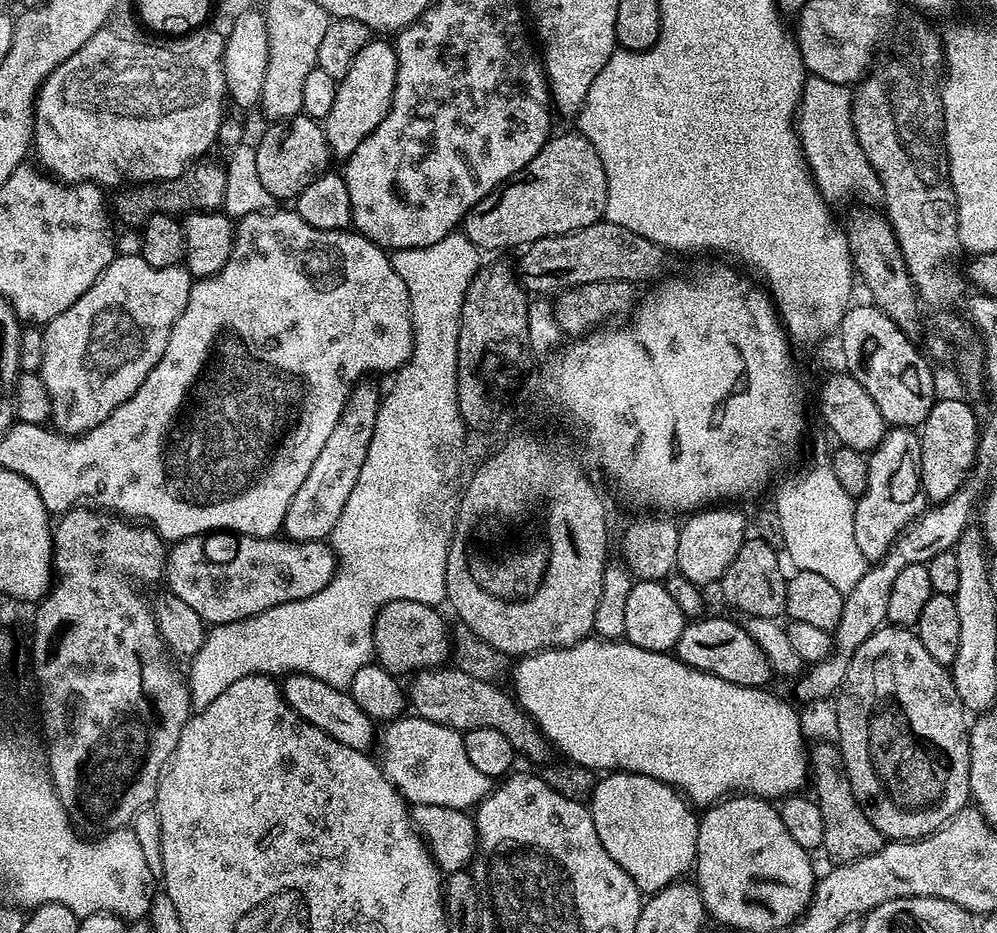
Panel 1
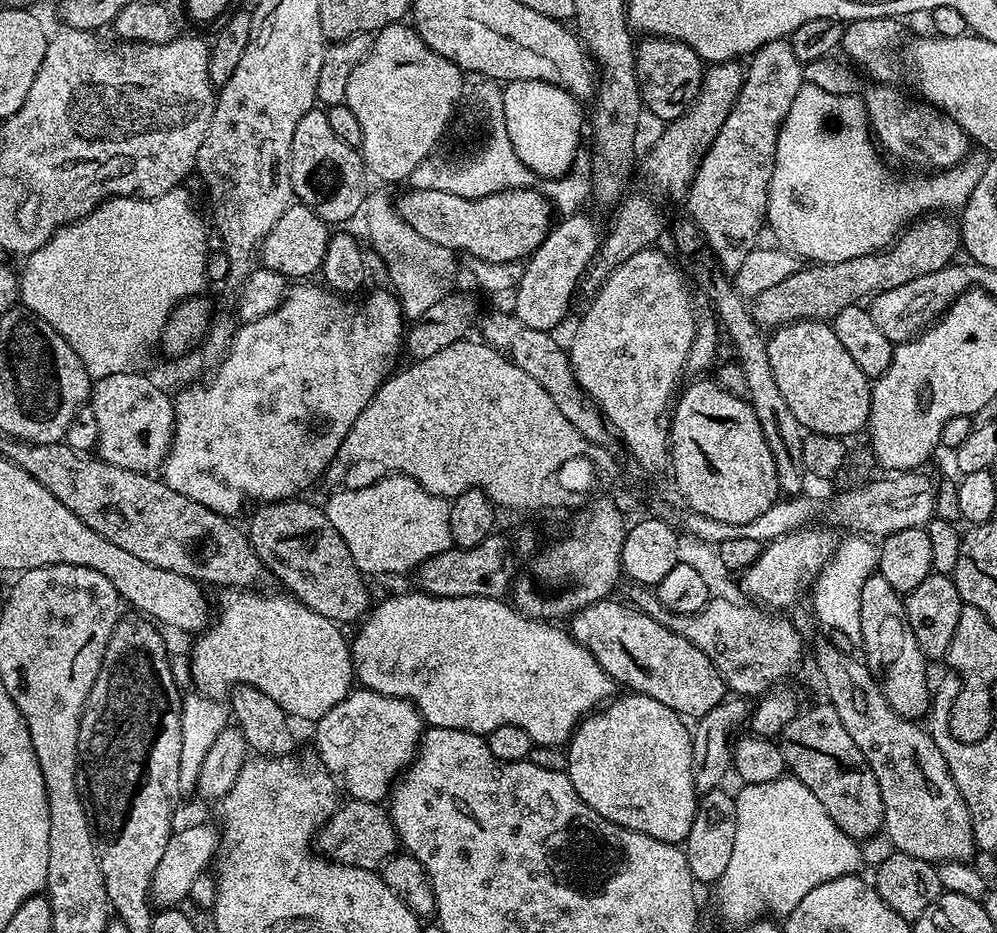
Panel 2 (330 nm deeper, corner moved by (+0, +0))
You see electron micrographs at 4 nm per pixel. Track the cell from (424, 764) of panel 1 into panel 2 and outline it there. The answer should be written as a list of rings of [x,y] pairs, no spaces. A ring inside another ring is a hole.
[[[361,687],[359,690],[349,692],[345,700],[338,702],[338,706],[334,706],[325,716],[315,721],[314,728],[316,728],[316,748],[320,751],[319,763],[333,777],[339,778],[342,784],[344,779],[344,784],[348,787],[347,795],[351,799],[379,804],[389,795],[394,781],[412,763],[412,757],[420,747],[422,717],[420,711],[408,700],[400,700],[397,696],[383,696]]]

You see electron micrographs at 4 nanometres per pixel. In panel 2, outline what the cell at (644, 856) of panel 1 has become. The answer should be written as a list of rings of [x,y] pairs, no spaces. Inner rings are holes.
[[[617,695],[616,704],[601,707],[577,724],[566,748],[566,775],[578,798],[582,798],[590,810],[602,814],[602,818],[655,840],[683,845],[698,809],[698,793],[692,773],[692,732],[689,725],[688,728],[684,725],[687,724],[685,717],[662,706],[662,702],[649,696],[627,695]]]

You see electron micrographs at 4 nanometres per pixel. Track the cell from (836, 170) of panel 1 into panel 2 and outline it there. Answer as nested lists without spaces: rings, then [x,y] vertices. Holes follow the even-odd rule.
[[[809,83],[803,84],[798,90],[798,95],[794,98],[794,102],[790,102],[790,110],[784,119],[784,126],[778,134],[778,142],[776,143],[776,161],[774,162],[774,174],[772,181],[768,187],[768,214],[766,217],[767,227],[772,227],[772,232],[777,236],[779,243],[783,245],[791,253],[803,258],[808,262],[818,264],[833,264],[834,262],[846,262],[846,258],[858,258],[865,256],[871,252],[879,252],[881,248],[888,247],[905,228],[909,227],[913,222],[919,221],[921,218],[927,217],[929,214],[944,214],[947,208],[955,208],[960,210],[971,196],[971,192],[975,188],[975,184],[979,180],[981,173],[981,165],[968,164],[969,162],[961,162],[955,167],[945,168],[937,171],[937,176],[908,176],[905,180],[899,180],[896,176],[888,176],[888,172],[884,169],[884,164],[880,161],[877,145],[874,143],[874,132],[869,123],[869,105],[863,104],[859,100],[860,96],[851,94],[843,96],[842,94],[830,93],[827,90],[819,89],[818,86]]]

